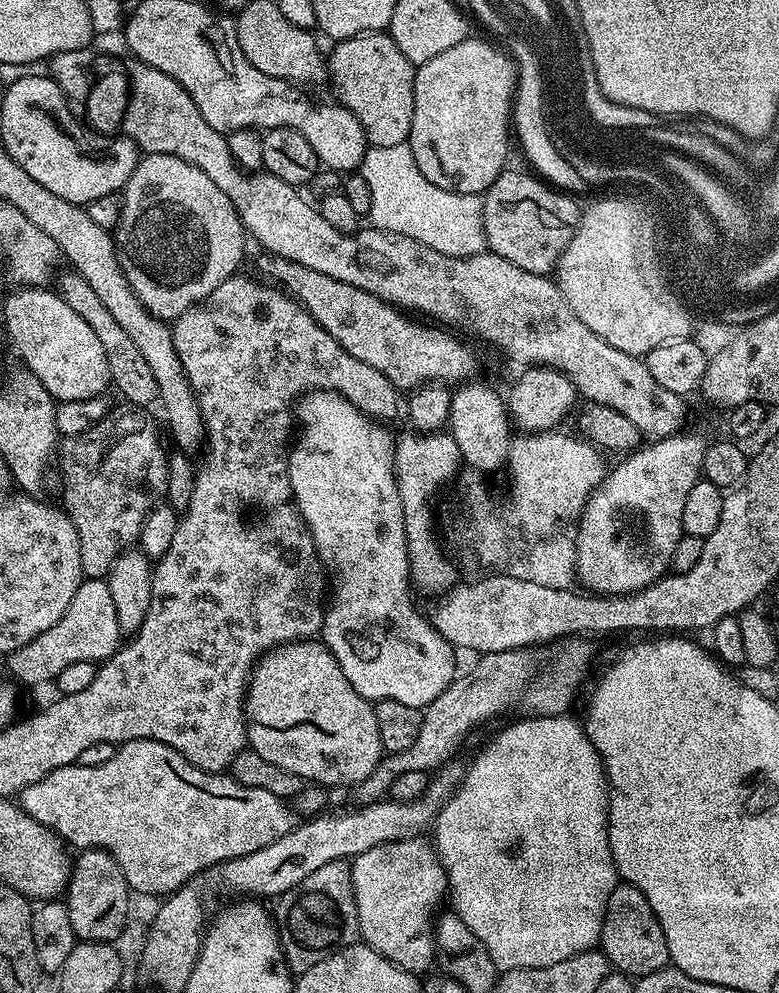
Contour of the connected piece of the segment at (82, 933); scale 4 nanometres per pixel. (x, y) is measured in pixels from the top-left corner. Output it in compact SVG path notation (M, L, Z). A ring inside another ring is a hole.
M103 850L81 851L75 857L66 889L70 923L74 926L77 941L119 941L120 931L128 920L128 896L130 897L130 889L127 880L111 853Z

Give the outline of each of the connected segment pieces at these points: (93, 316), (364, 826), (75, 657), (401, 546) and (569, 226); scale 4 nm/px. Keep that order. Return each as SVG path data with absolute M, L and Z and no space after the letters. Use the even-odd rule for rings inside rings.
M69 274L61 282L58 292L64 297L66 306L70 306L70 310L74 310L74 314L78 314L78 318L82 318L82 322L86 322L86 326L90 326L90 330L94 330L102 350L106 350L108 379L111 387L117 388L132 403L129 405L155 405L159 401L160 395L158 394L158 381L154 379L154 373L150 371L146 358L142 358L142 354L138 354L138 346L134 346L134 341L126 335L126 330L122 330L121 324L114 318L114 314L110 314L110 310L106 310L106 306L98 298L98 294L94 294L90 282L86 282L86 278L81 276Z
M433 779L422 798L410 804L377 802L359 807L358 812L350 812L346 816L321 814L307 822L300 822L304 824L297 823L285 836L254 853L209 868L206 876L244 892L240 894L251 894L256 898L279 898L285 892L291 892L296 888L298 882L302 882L302 878L310 878L310 874L314 874L318 866L326 866L326 862L351 861L379 844L417 837L423 833L420 831L427 824L429 827L435 821L440 809L452 797L453 791L454 784L450 781Z
M86 578L78 586L74 598L70 598L66 614L62 614L62 618L58 618L50 630L42 630L34 642L26 642L26 646L10 653L7 671L17 681L22 680L26 684L44 684L47 680L49 683L55 681L56 676L70 666L70 662L103 662L110 659L121 644L118 614L114 610L114 598L110 594L107 579Z
M308 390L299 397L294 408L294 420L300 423L300 437L295 437L288 453L288 477L290 478L290 490L292 498L296 502L296 511L300 513L304 524L316 547L316 553L326 573L327 583L330 585L330 599L324 609L324 627L322 629L323 643L334 654L338 666L342 666L342 674L350 678L350 686L362 694L362 698L370 701L393 700L403 702L406 706L414 706L421 710L433 704L442 695L454 679L452 672L452 655L454 649L450 642L446 642L432 627L431 619L427 615L416 612L412 605L410 589L410 577L408 574L408 543L404 533L404 519L402 518L402 498L398 494L396 485L396 446L394 436L387 432L381 421L367 416L358 406L354 406L344 396L331 390Z
M505 170L483 193L484 239L487 247L506 258L506 262L514 262L514 266L542 276L553 271L561 253L572 240L582 208L572 201L571 195L525 172Z

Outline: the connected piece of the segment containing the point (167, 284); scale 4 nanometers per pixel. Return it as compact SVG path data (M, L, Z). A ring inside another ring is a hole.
M150 152L143 158L137 159L134 174L130 174L128 183L122 189L120 220L114 229L114 239L116 241L116 250L120 254L120 265L134 290L134 294L138 294L138 298L150 310L150 314L154 314L159 320L172 322L183 312L190 310L194 305L199 304L201 300L206 299L221 282L233 276L239 269L236 267L239 266L240 259L244 256L246 233L244 223L240 221L240 215L234 210L230 198L226 198L226 194L222 194L222 190L218 190L218 186L214 186L214 182L210 182L210 178L206 178L206 174L202 174L200 167L178 156Z

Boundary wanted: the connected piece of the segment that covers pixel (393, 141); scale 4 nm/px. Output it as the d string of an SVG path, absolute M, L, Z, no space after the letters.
M387 31L363 32L357 36L351 36L345 40L335 41L331 45L332 53L326 56L326 76L332 79L332 88L336 91L335 99L343 108L348 108L364 131L369 145L373 148L378 146L398 146L405 143L410 134L410 126L414 122L414 78L416 68L398 50Z

